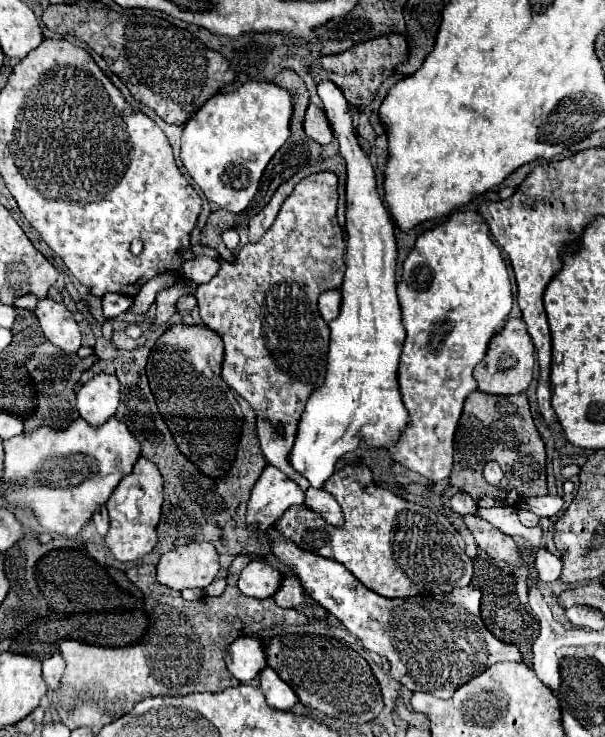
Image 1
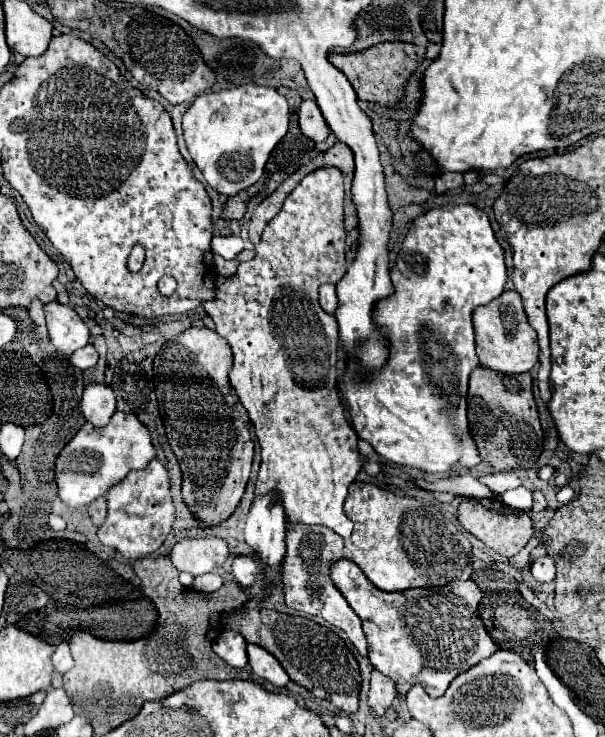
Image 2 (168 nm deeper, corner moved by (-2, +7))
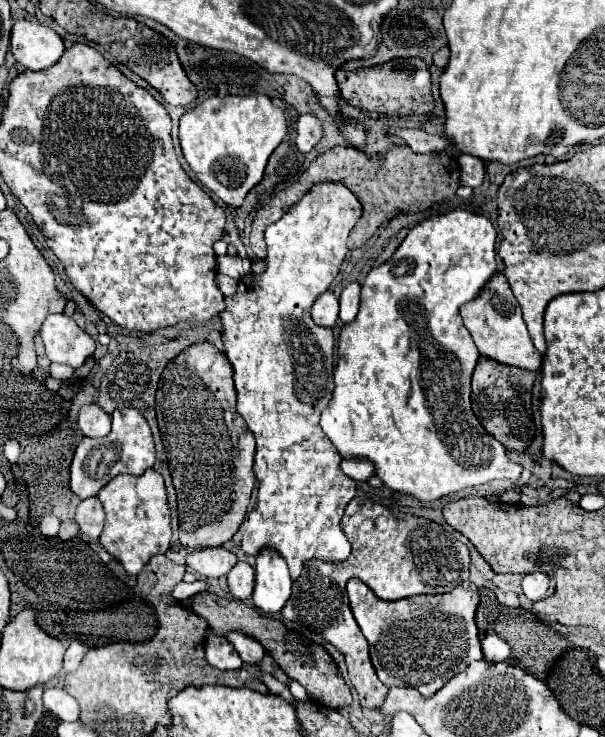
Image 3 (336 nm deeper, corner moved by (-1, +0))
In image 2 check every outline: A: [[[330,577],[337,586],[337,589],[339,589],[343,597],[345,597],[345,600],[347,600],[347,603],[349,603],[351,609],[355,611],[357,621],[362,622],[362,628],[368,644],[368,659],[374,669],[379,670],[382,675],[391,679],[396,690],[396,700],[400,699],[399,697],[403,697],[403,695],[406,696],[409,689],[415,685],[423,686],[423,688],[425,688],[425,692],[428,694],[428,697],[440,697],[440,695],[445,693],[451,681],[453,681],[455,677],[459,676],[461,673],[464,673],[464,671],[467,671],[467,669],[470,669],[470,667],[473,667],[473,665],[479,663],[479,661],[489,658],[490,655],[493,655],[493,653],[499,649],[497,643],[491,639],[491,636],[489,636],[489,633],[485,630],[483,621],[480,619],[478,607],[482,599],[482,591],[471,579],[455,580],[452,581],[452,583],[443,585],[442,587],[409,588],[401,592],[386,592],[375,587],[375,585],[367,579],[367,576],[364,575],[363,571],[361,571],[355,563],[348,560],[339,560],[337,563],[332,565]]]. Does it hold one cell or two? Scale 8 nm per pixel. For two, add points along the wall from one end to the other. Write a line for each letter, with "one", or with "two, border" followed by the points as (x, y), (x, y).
A: one

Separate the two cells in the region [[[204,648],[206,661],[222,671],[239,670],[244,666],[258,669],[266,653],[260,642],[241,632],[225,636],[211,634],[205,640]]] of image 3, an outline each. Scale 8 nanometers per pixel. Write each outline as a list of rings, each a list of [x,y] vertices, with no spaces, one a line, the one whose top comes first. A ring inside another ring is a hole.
[[[230,632],[230,634],[225,635],[225,637],[238,652],[244,666],[254,669],[259,668],[266,653],[265,648],[263,648],[260,642],[253,640],[253,638],[241,632]]]
[[[211,634],[205,640],[205,658],[213,668],[222,671],[239,670],[244,667],[238,652],[225,636]]]

